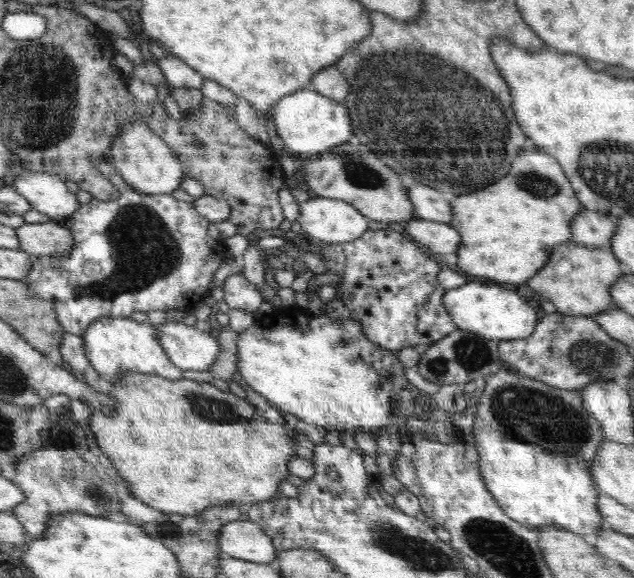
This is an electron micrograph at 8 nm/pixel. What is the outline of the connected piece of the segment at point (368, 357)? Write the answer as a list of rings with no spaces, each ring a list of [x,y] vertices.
[[[325,313],[321,314],[319,317],[313,316],[312,319],[313,325],[311,325],[311,327],[305,327],[305,329],[303,329],[301,323],[297,323],[297,325],[267,325],[267,323],[261,323],[261,325],[253,325],[239,333],[236,343],[237,370],[239,370],[242,379],[246,381],[251,389],[257,391],[257,393],[261,394],[263,397],[266,397],[271,404],[277,405],[281,411],[289,412],[307,423],[317,426],[321,425],[321,427],[328,430],[343,429],[343,431],[346,431],[349,435],[353,435],[353,433],[360,431],[360,433],[369,433],[375,438],[379,435],[381,429],[385,429],[385,427],[397,427],[399,430],[398,433],[402,434],[403,431],[401,427],[407,419],[421,418],[423,411],[435,409],[435,404],[433,404],[433,402],[429,403],[429,401],[426,403],[423,400],[423,396],[421,396],[421,391],[415,387],[415,385],[411,385],[407,377],[405,377],[406,367],[399,362],[399,358],[397,358],[398,352],[387,350],[385,347],[380,347],[373,341],[370,341],[363,334],[362,324],[359,319],[354,319],[354,317],[351,316],[343,317],[339,323],[334,323]]]

